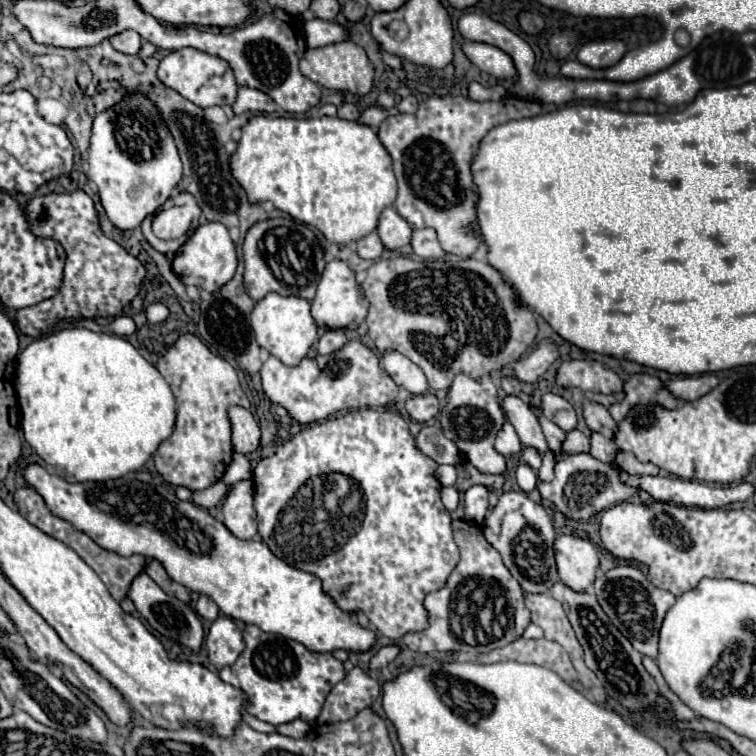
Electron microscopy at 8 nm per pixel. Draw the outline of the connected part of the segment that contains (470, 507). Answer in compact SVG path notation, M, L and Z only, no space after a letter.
M471 486L465 492L463 506L465 506L465 520L473 524L483 524L487 512L489 512L489 502L487 502L489 490L485 486Z

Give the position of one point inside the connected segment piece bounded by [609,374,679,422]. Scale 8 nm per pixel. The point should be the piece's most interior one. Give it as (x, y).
(641, 389)

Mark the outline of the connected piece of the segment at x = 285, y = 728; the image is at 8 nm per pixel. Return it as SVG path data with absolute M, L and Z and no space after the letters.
M293 720L293 722L277 726L277 732L289 738L305 738L305 734L309 732L309 724L305 724L303 720Z

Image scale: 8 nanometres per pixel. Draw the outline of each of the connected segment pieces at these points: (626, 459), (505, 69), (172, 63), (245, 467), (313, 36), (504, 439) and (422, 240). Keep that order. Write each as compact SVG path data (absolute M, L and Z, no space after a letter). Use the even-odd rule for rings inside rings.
M619 452L617 454L617 464L621 464L621 468L625 468L625 472L629 474L659 474L659 468L655 464L643 464L639 462L631 452Z
M467 40L463 42L463 54L469 58L471 64L495 78L513 78L513 60L491 44Z
M183 48L183 50L177 50L177 52L171 52L167 54L161 64L159 64L159 70L157 70L157 76L159 80L179 92L183 98L191 100L193 104L201 106L201 108L209 108L209 106L225 106L225 104L233 104L235 96L237 96L237 84L235 84L235 78L233 78L233 72L229 68L229 64L225 64L225 60L221 58L215 58L215 56L209 56L205 52L197 52L195 48ZM203 90L221 90L221 96L215 98L215 94L211 94L213 98L207 98L203 94Z
M235 452L235 454L233 454L233 464L229 464L229 468L227 468L227 472L225 472L225 476L223 476L221 480L223 480L227 486L233 486L233 484L237 484L237 482L241 482L241 480L249 480L251 476L253 476L251 462L247 460L247 456Z
M305 20L305 40L307 48L319 48L347 38L347 30L335 22L327 20Z
M505 422L501 432L497 434L495 438L495 450L497 450L504 457L510 457L515 453L518 453L522 450L521 442L515 434L515 428Z
M431 228L427 230L413 230L411 236L411 248L413 254L419 258L441 258L445 252L441 250L441 246L437 244L437 236Z

